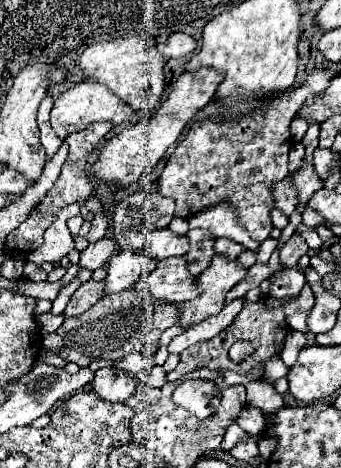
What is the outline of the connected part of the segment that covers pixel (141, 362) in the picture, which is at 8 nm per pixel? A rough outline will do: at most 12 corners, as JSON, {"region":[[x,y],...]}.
{"region":[[132,352],[112,368],[136,376],[154,366],[154,356]]}

